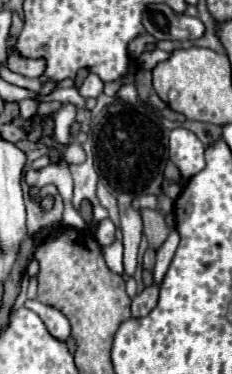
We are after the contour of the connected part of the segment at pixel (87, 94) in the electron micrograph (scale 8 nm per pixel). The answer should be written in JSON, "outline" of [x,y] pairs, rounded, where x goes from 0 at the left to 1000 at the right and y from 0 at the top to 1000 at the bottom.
{"outline":[[[384,198],[358,214],[358,225],[341,230],[341,251],[358,262],[418,262],[435,246],[444,246],[444,219],[435,219],[435,209],[418,198]]]}

